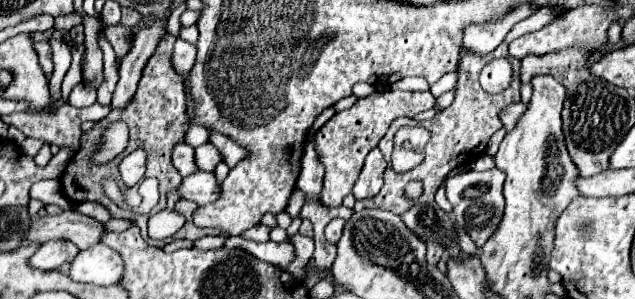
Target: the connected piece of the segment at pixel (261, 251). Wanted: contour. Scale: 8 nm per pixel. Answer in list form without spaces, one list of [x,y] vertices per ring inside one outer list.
[[[228,236],[226,238],[226,248],[244,248],[246,252],[252,252],[252,256],[260,258],[260,260],[268,260],[270,264],[276,264],[278,268],[288,268],[294,258],[296,258],[296,252],[294,252],[294,246],[292,242],[264,242],[264,244],[258,244],[258,242],[250,242],[250,240],[244,240],[240,236]]]

